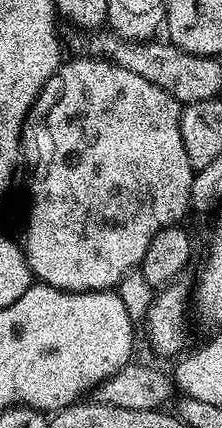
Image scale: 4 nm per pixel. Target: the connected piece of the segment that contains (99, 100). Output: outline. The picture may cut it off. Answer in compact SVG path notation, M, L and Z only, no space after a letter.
M67 59L58 65L57 72L52 74L52 78L48 78L48 82L44 82L38 101L30 107L30 113L26 115L22 127L21 159L24 161L24 168L26 164L26 192L30 195L30 205L26 208L26 229L20 235L20 247L26 256L31 277L65 292L104 292L117 289L122 279L141 265L148 250L148 242L160 230L183 223L186 212L191 211L190 191L196 171L184 154L184 144L180 138L180 114L183 105L176 98L172 98L172 94L160 90L160 86L152 86L152 82L144 82L140 74L132 74L132 70L124 70L108 60L85 59Z

